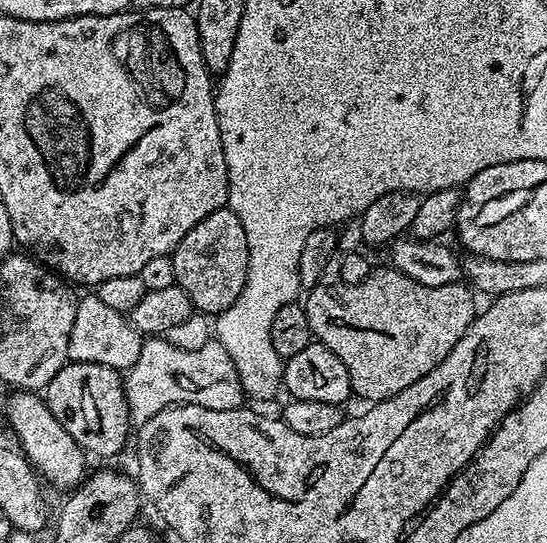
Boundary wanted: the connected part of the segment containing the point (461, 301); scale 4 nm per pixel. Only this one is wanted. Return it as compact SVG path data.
M375 268L364 279L364 283L344 285L319 283L309 290L304 297L304 308L308 315L311 334L317 344L328 347L344 367L348 367L348 379L353 396L363 397L366 403L387 401L392 395L412 387L416 379L424 379L432 367L436 367L464 339L468 327L474 322L475 294L465 284L459 283L448 287L424 287L416 279L408 279L399 269Z

